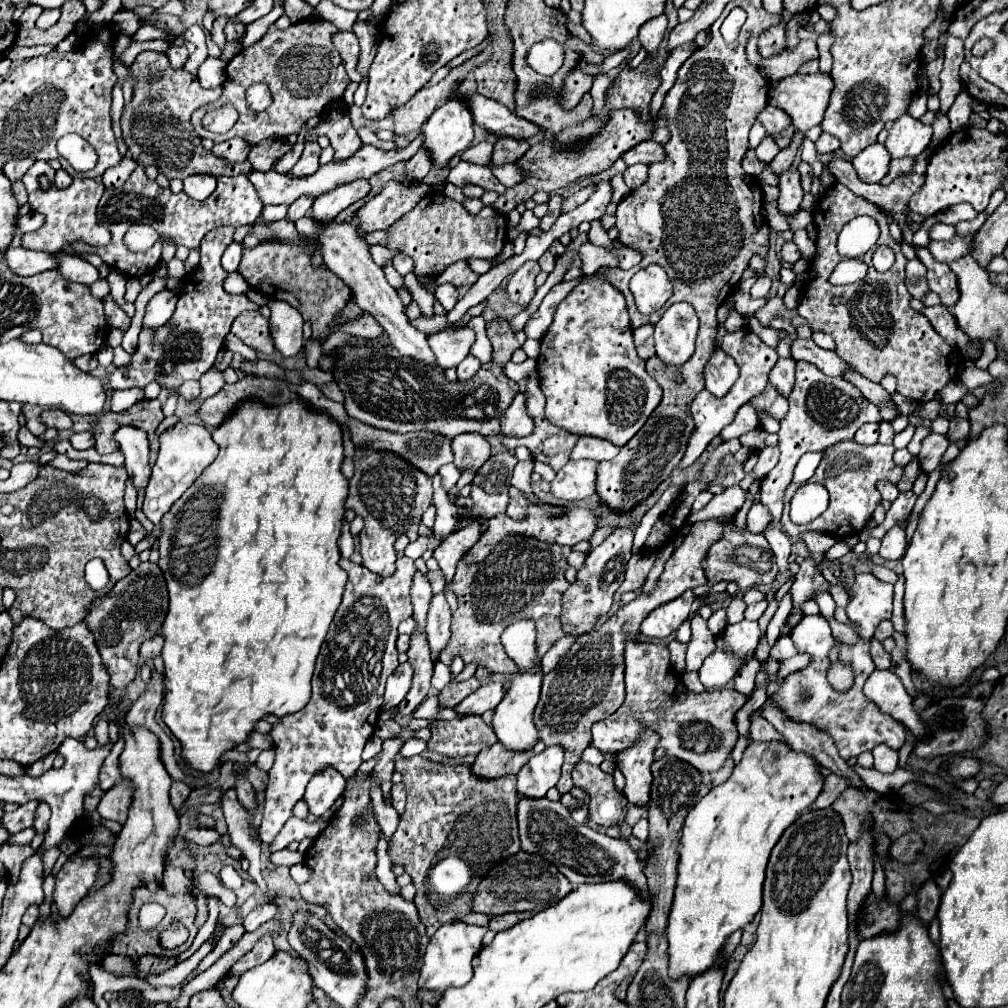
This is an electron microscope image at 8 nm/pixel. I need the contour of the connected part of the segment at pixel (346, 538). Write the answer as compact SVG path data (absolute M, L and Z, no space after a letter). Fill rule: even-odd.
M344 520L344 530L340 536L340 550L342 550L342 558L350 558L356 550L355 540L348 532L348 522Z

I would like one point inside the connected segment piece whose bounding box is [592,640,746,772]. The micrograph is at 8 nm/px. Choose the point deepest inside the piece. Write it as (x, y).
(698, 728)

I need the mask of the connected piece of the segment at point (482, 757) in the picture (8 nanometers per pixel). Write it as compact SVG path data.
M496 742L490 748L486 748L486 752L480 752L476 756L472 772L482 778L498 778L504 774L516 774L532 756L534 756L534 750L506 752L506 748L502 748L502 744Z

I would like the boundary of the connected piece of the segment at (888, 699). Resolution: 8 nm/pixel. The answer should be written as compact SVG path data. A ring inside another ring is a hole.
M874 670L872 676L864 684L864 696L878 704L878 708L890 714L896 720L902 720L906 728L914 732L914 736L922 738L926 734L924 724L918 720L918 714L912 706L912 698L902 686L900 678L892 670Z

